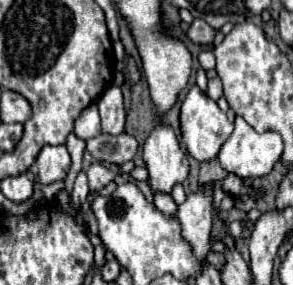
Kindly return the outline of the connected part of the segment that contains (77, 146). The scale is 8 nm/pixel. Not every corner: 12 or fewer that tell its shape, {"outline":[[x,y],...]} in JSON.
{"outline":[[70,134],[66,148],[72,156],[72,168],[64,180],[70,192],[74,178],[82,170],[86,142]]}

